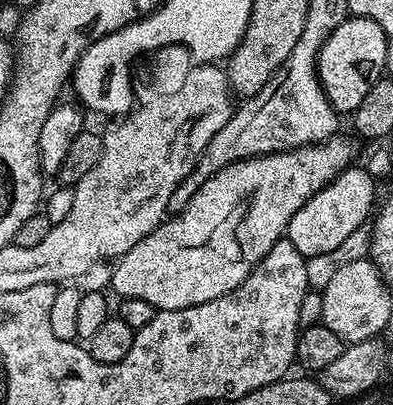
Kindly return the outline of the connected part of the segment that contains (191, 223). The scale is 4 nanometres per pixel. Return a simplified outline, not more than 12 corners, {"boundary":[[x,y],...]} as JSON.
{"boundary":[[336,135],[201,183],[114,262],[157,311],[241,287],[354,162]]}

